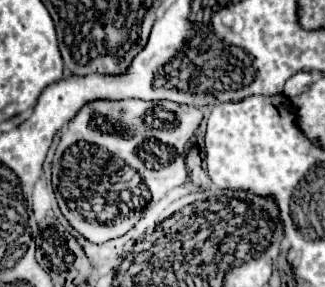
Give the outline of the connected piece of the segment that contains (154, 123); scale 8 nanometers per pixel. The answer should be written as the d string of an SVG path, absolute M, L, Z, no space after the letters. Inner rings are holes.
M126 98L126 100L92 100L84 104L78 110L78 114L62 128L60 144L56 148L54 162L52 162L52 184L58 198L58 206L62 214L70 220L74 230L78 230L86 240L94 244L102 244L122 236L138 222L146 200L138 184L126 182L124 166L136 172L150 200L152 198L158 200L164 194L168 194L172 188L182 186L186 182L186 164L184 164L186 146L192 140L194 132L198 130L202 116L204 114L200 108L188 104L176 104L170 100L146 102L138 98ZM142 162L148 162L148 176L142 172L144 170Z

